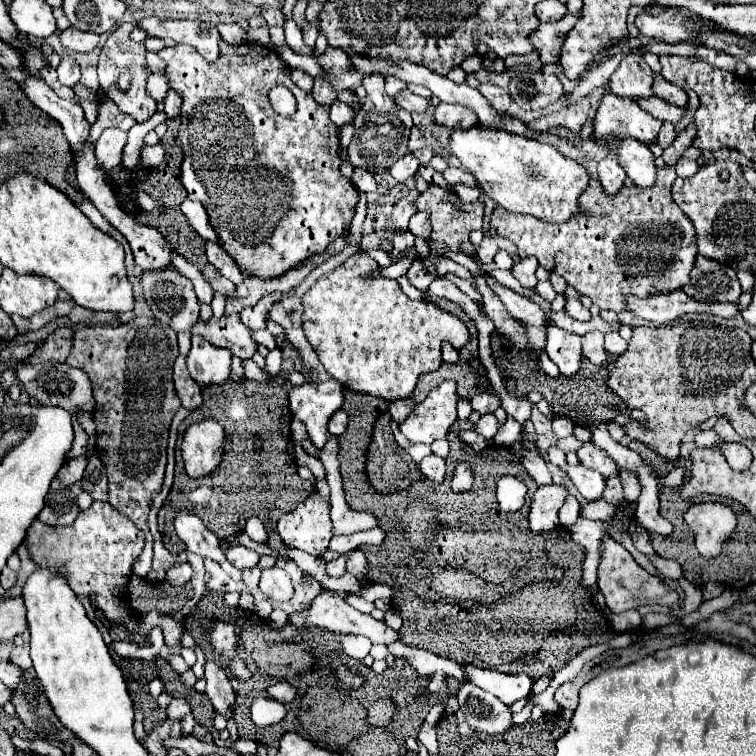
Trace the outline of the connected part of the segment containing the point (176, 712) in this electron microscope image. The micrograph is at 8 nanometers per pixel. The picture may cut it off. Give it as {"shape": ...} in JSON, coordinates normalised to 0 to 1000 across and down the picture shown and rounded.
{"shape":[[[229,923],[226,926],[226,931],[221,934],[221,947],[226,950],[226,952],[242,952],[245,950],[245,944],[250,944],[250,931],[247,931],[247,926],[242,926],[242,923]]]}

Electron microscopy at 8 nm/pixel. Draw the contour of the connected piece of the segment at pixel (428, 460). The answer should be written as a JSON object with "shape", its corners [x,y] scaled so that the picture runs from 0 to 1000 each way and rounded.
{"shape":[[[567,601],[557,608],[554,622],[560,624],[560,630],[565,630],[573,638],[583,638],[586,635],[586,624],[589,624],[589,606]]]}

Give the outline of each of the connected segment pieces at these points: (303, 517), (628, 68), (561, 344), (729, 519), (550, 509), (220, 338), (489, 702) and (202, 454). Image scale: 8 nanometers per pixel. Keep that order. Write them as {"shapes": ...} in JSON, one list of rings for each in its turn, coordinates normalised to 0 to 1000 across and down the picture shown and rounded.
{"shapes":[[[[414,651],[401,667],[372,683],[366,690],[366,704],[380,722],[396,725],[422,738],[433,728],[440,709],[435,675],[438,664],[422,651]]],[[[829,71],[819,90],[808,98],[803,116],[821,130],[829,132],[851,132],[851,130],[864,130],[864,95],[853,85],[851,74]]],[[[726,429],[721,463],[745,497],[761,497],[769,487],[769,444]]],[[[951,664],[914,667],[906,688],[919,706],[922,728],[930,738],[946,738],[975,693],[970,675]]],[[[718,640],[710,646],[702,675],[700,675],[700,698],[708,706],[726,704],[739,696],[739,675],[747,667],[747,659],[753,656],[750,646],[745,640]]],[[[298,415],[292,421],[279,421],[274,426],[263,423],[253,442],[263,442],[284,458],[306,460],[308,468],[319,476],[329,476],[340,466],[340,455],[335,452],[329,434],[316,423],[316,415]]],[[[623,902],[610,905],[604,926],[610,934],[607,939],[612,942],[612,950],[626,966],[642,968],[647,974],[657,974],[679,963],[676,937],[668,934],[660,923],[649,921],[647,915],[626,907]]],[[[269,556],[247,566],[239,595],[245,622],[253,632],[279,627],[295,603],[295,566],[284,556]]]]}

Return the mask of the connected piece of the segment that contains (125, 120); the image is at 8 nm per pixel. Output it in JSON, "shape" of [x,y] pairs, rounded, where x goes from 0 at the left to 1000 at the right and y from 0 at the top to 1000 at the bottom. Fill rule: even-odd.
{"shape":[[[142,130],[142,132],[134,132],[134,138],[131,138],[131,164],[123,164],[123,167],[120,167],[120,183],[118,183],[118,185],[126,190],[128,183],[134,180],[134,175],[136,175],[139,169],[171,172],[176,164],[179,164],[179,161],[176,161],[168,151],[163,151],[163,148],[155,143],[155,138],[149,138],[144,130]]]}

